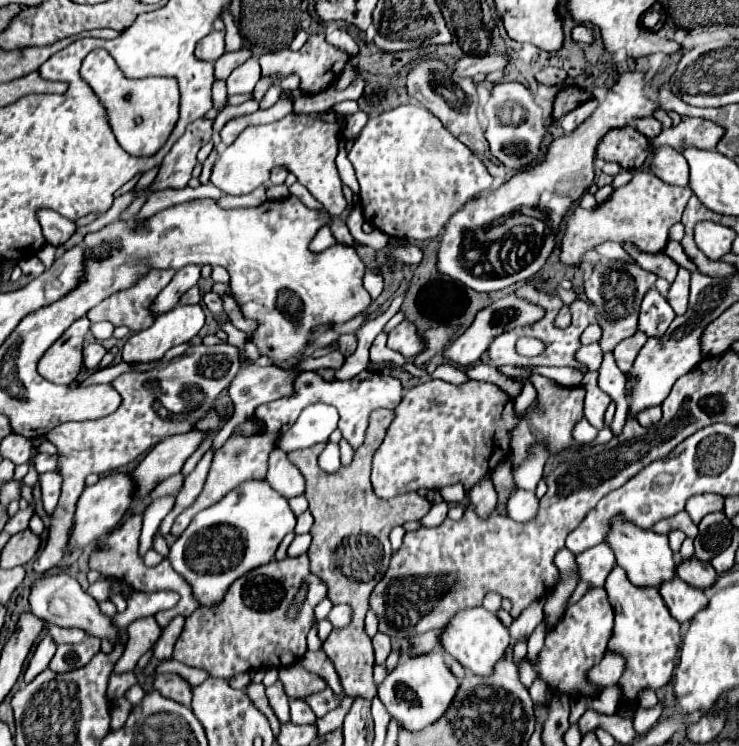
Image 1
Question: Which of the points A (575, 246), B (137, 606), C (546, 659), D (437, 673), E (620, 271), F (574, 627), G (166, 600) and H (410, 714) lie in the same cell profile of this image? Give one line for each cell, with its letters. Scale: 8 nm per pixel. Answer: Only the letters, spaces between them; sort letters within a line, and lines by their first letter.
A
B G
C F
D H
E

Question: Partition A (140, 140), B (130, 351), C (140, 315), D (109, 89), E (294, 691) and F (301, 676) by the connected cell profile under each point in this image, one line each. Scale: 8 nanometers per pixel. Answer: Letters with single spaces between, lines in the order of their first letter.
A D
B
C
E F

